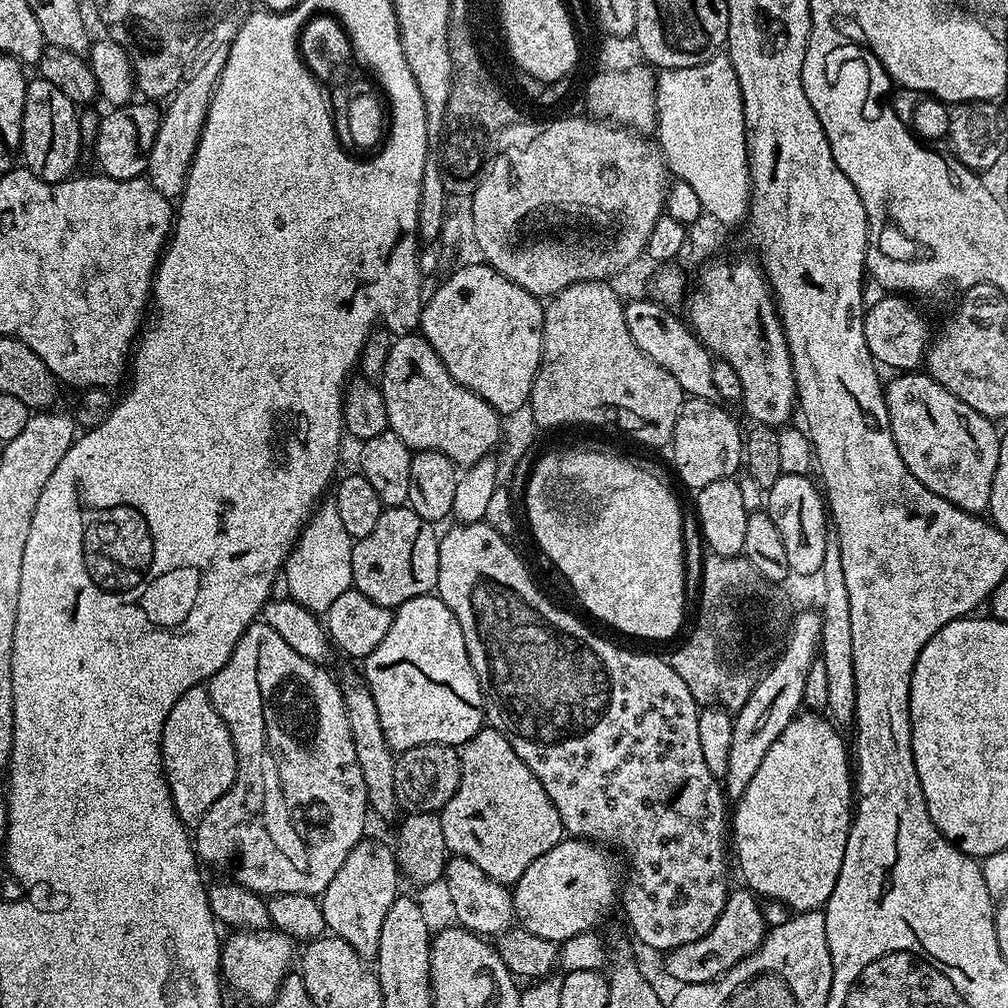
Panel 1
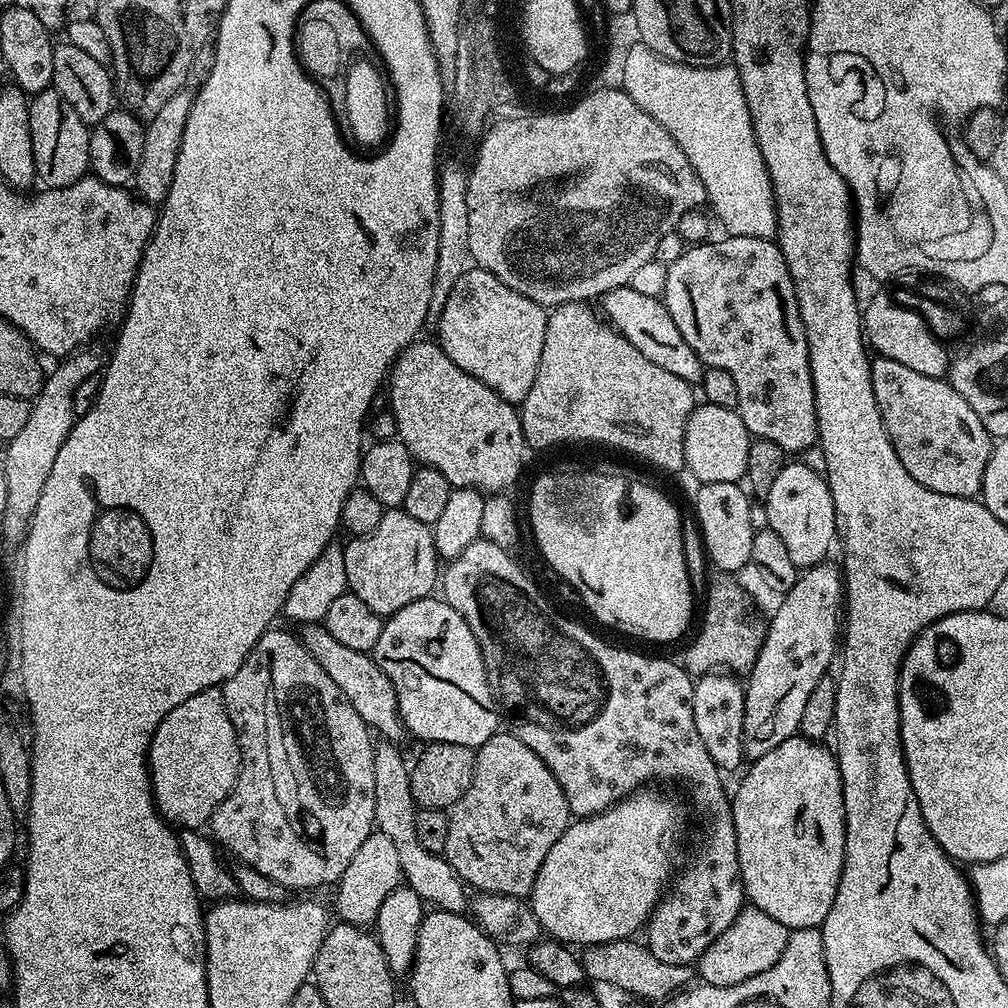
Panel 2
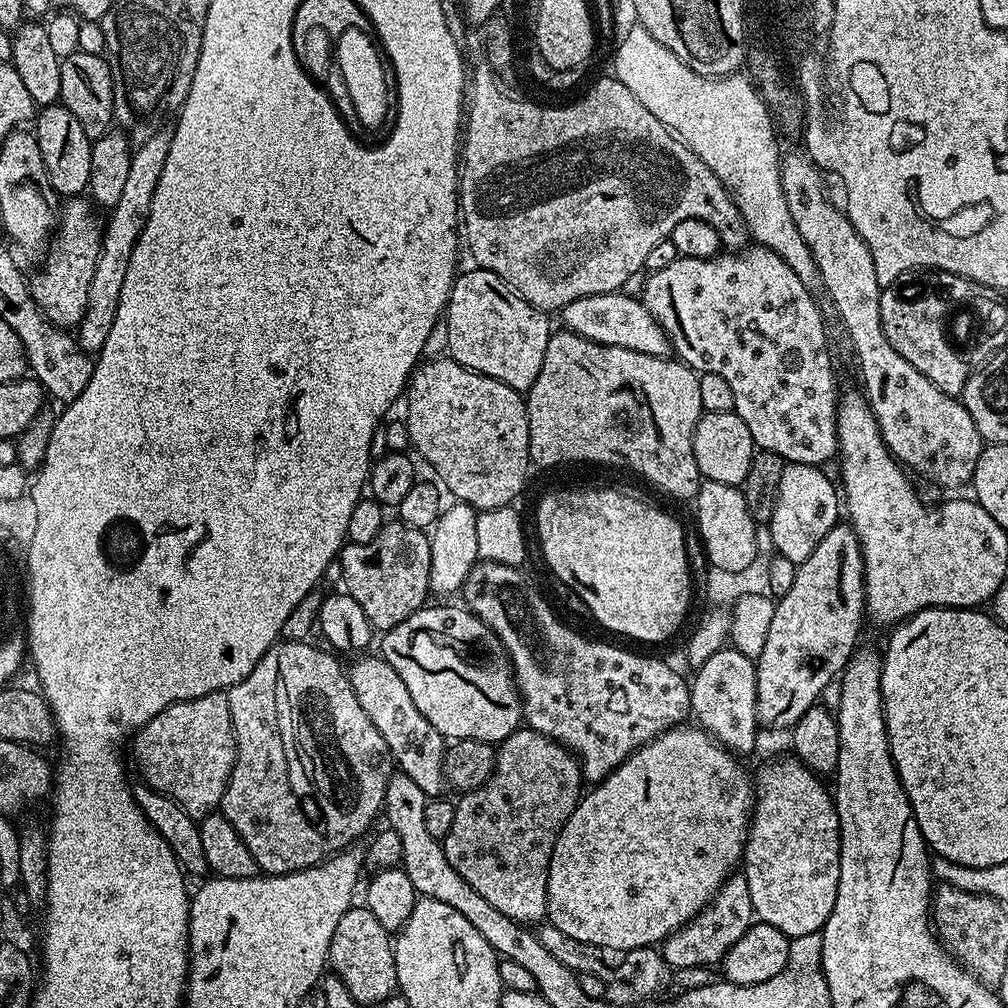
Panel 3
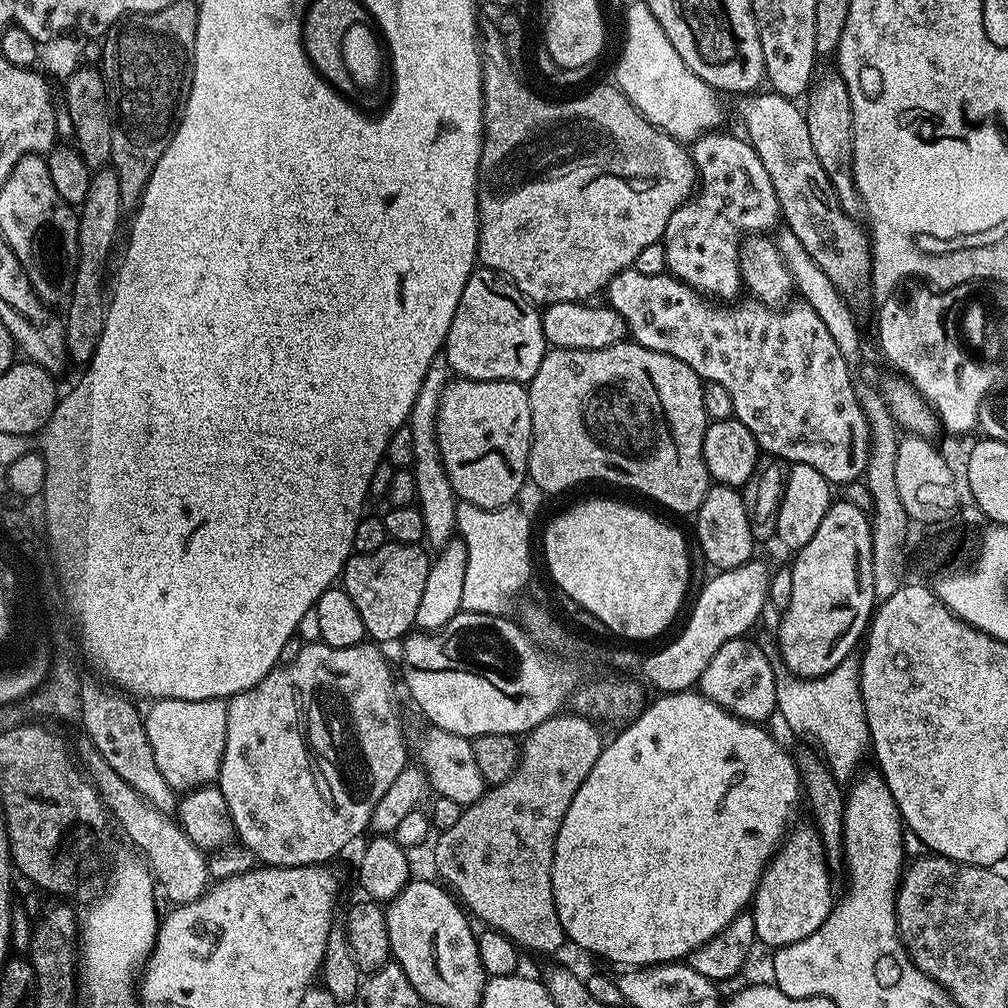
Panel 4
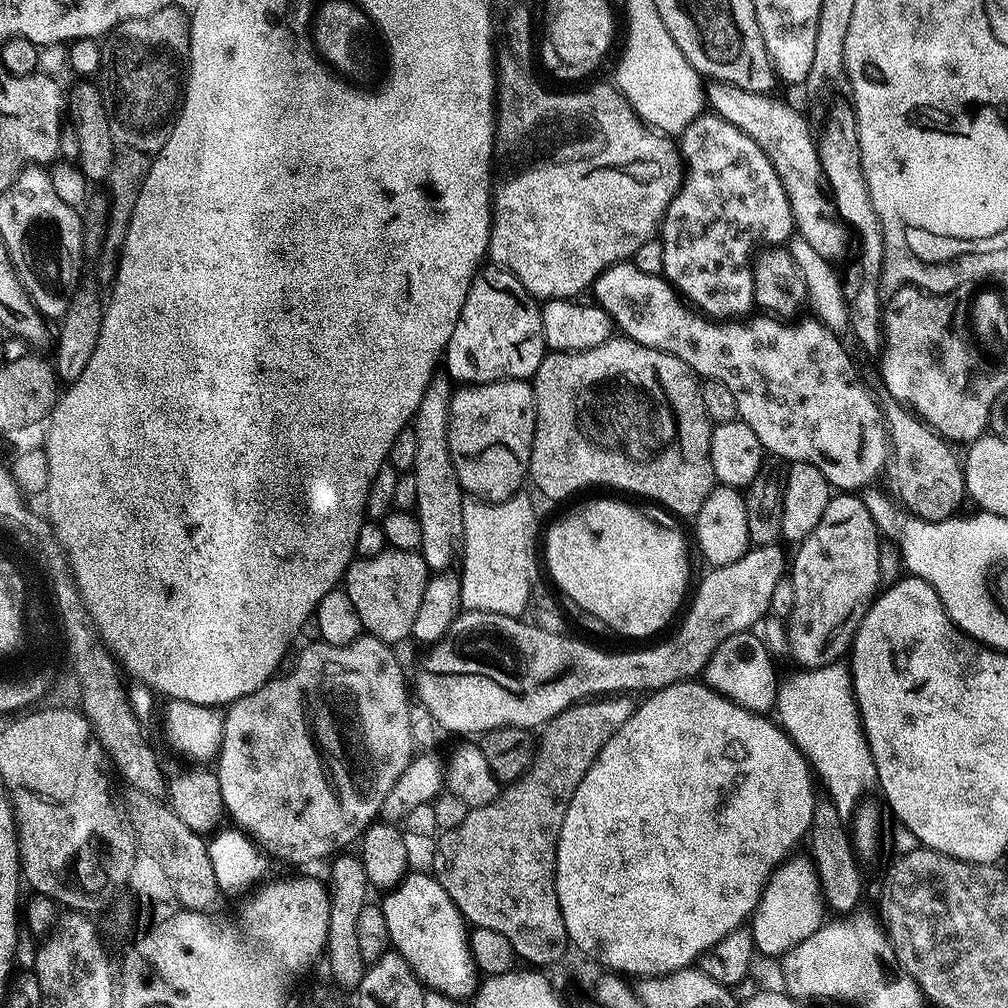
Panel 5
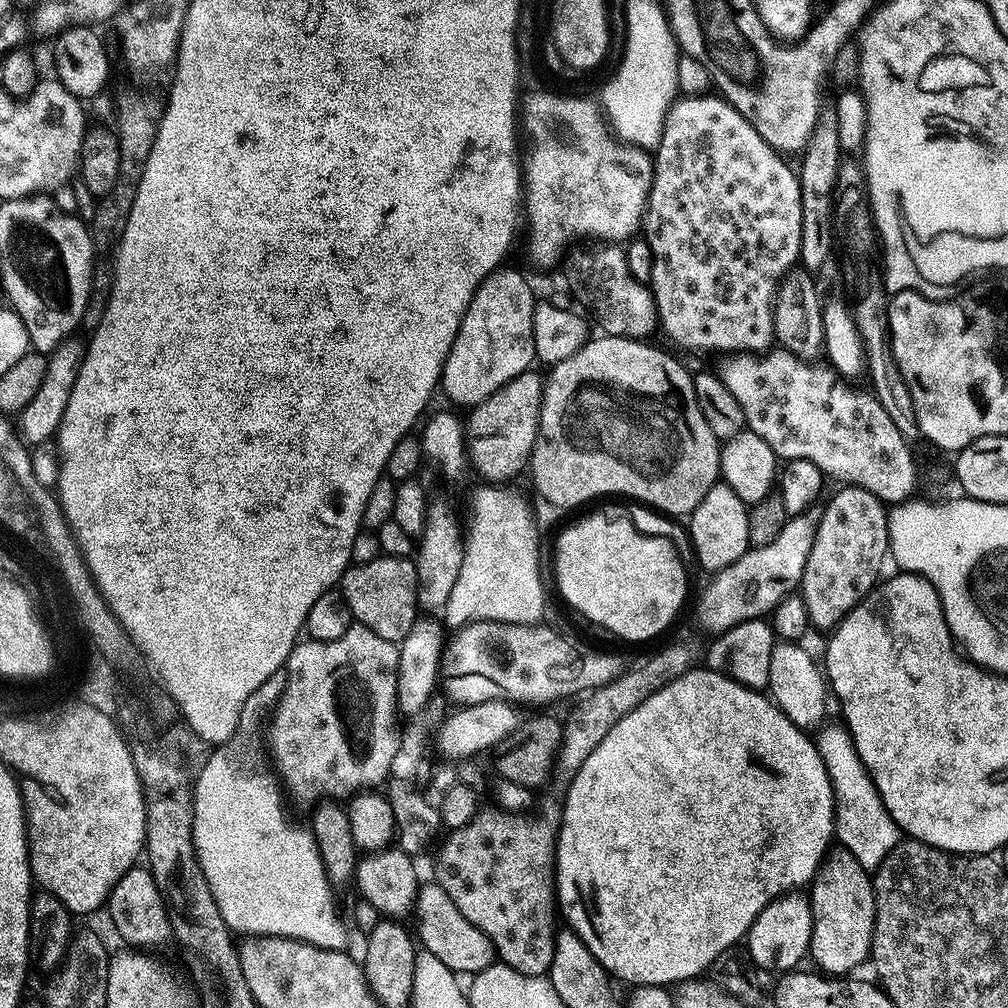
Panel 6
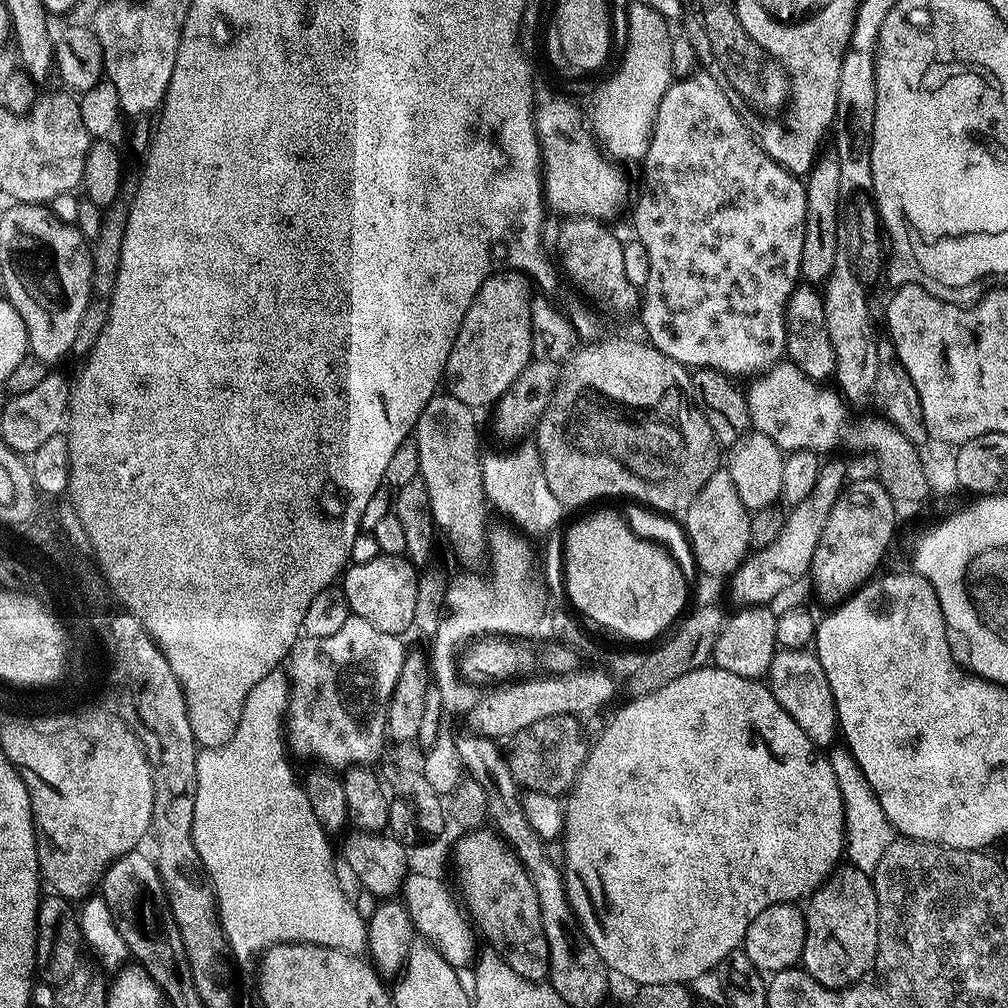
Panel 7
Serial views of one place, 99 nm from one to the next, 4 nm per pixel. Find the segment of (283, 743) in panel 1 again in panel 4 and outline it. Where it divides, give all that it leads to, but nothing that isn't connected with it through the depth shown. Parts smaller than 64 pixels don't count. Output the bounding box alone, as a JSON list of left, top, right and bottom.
[218,642,410,868]

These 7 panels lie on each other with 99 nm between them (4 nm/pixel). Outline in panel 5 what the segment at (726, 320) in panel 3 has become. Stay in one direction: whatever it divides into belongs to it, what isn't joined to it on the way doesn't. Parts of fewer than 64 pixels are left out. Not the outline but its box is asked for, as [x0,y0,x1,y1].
[590,262,890,490]

